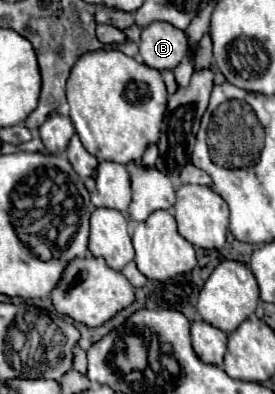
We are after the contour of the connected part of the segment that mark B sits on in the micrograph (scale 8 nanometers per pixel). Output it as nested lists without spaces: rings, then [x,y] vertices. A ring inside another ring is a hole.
[[[155,21],[143,29],[139,53],[151,69],[175,69],[187,55],[187,37],[173,25]]]

